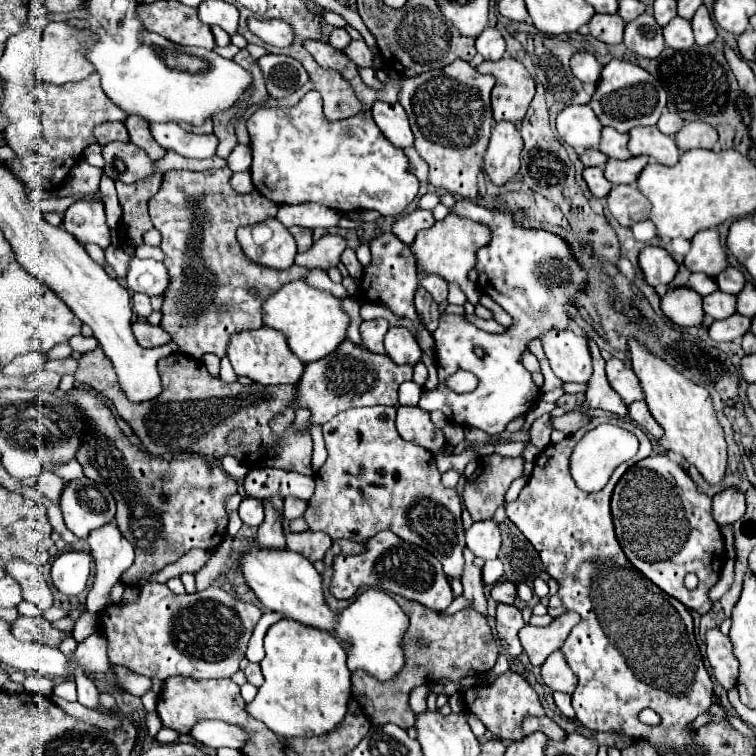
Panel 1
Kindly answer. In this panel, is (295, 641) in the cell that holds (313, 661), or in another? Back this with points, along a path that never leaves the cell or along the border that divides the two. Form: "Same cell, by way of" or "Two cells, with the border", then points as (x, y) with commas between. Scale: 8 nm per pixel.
Same cell, by way of (310, 649)

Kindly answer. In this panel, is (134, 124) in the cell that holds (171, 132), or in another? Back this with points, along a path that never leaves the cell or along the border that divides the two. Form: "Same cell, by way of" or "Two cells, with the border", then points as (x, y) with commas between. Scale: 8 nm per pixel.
Two cells, with the border (150, 122), (150, 130), (152, 131), (155, 141), (157, 141), (157, 143), (159, 143), (161, 147), (164, 147), (168, 150)

